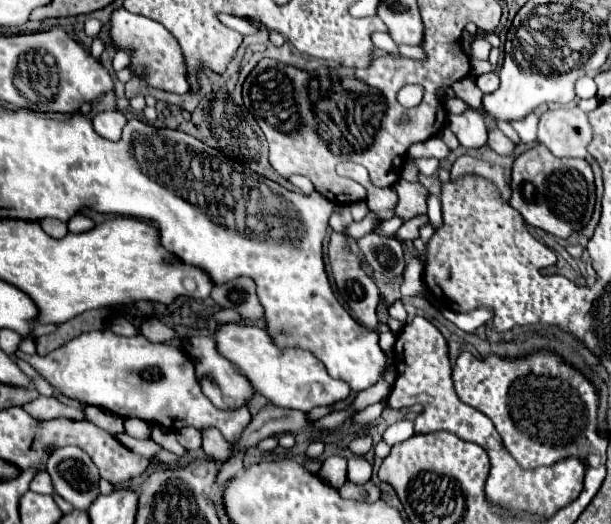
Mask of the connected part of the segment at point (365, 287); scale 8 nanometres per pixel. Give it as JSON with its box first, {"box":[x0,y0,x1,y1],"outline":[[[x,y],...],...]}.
{"box":[329,231,379,329],"outline":[[[333,231],[333,235],[331,235],[329,265],[331,265],[331,275],[333,275],[335,283],[337,283],[337,297],[339,297],[339,301],[343,301],[343,305],[351,311],[351,315],[361,325],[365,325],[367,329],[375,329],[379,325],[379,319],[377,319],[377,313],[375,313],[375,307],[377,307],[377,301],[379,301],[379,289],[373,283],[373,279],[363,271],[359,257],[355,257],[351,253],[351,249],[347,247],[345,235],[339,233],[339,231]]]}

